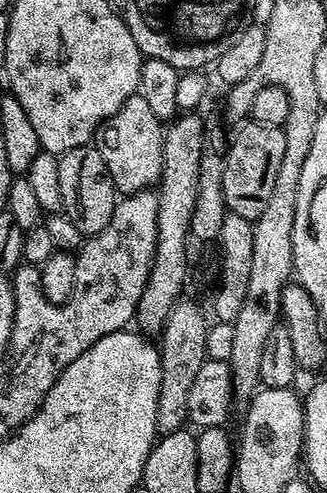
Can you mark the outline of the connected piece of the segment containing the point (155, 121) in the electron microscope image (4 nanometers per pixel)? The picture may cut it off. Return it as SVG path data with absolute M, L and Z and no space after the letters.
M134 95L99 126L95 134L95 144L118 194L128 195L144 189L153 189L160 182L163 171L163 143L166 126L162 118L151 111L147 99Z

